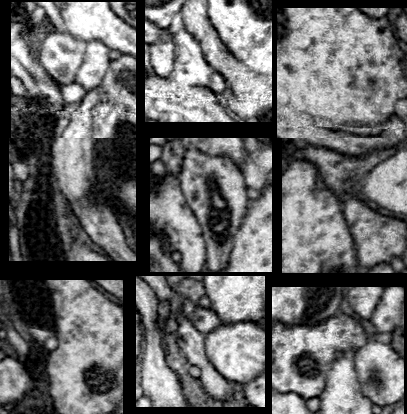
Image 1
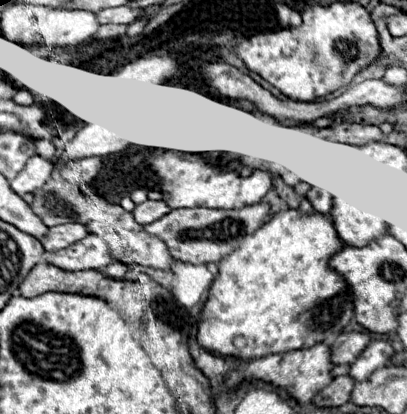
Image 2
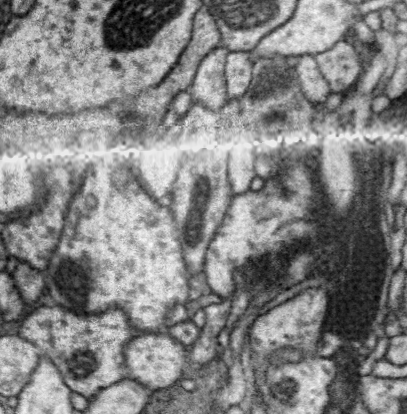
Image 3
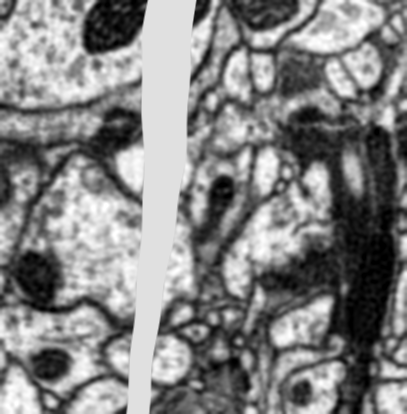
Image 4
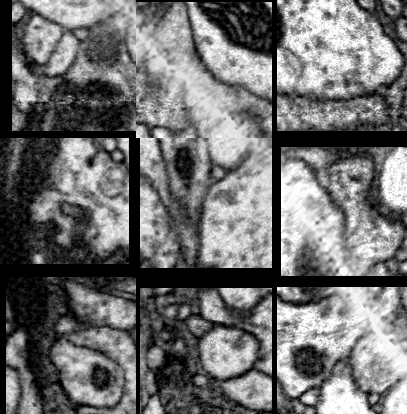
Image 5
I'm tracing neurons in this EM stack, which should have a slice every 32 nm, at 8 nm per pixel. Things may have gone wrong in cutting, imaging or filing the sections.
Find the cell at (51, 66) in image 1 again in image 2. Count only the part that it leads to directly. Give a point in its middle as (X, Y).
(7, 152)

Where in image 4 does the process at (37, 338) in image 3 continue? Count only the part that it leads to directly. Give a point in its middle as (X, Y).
(59, 347)

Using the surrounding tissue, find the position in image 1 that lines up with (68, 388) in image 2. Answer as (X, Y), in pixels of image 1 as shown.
(296, 23)

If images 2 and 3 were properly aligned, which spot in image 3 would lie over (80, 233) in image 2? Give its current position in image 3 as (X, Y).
(232, 93)

